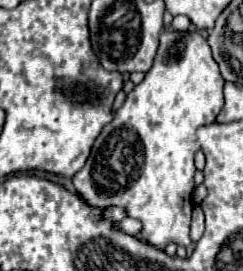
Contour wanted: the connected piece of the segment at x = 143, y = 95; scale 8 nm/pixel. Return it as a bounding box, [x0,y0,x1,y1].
[73,31,223,249]

